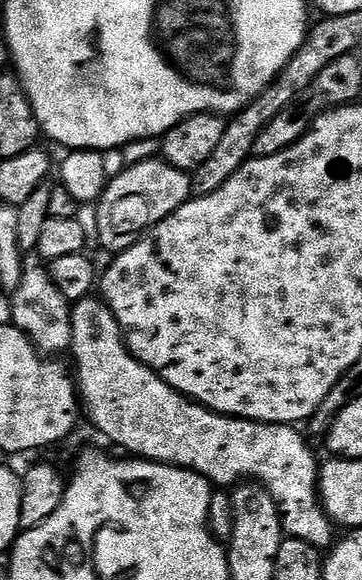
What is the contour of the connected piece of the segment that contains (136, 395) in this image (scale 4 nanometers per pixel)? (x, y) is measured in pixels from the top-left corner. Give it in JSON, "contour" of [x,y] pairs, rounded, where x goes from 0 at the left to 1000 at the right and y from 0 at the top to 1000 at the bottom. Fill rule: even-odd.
{"contour":[[[279,514],[213,519],[193,547],[193,598],[204,628],[215,633],[210,667],[232,698],[235,722],[240,717],[260,729],[260,738],[276,750],[296,752],[315,766],[329,766],[348,778],[340,781],[362,788],[423,793],[428,800],[483,800],[492,807],[528,807],[591,838],[710,831],[740,843],[757,864],[768,867],[768,884],[779,888],[779,914],[798,929],[837,931],[881,948],[909,947],[925,936],[925,905],[878,860],[884,793],[867,788],[865,776],[845,767],[843,755],[823,747],[826,740],[815,733],[732,731],[660,717],[610,717],[547,691],[528,690],[506,676],[489,676],[475,666],[464,666],[464,659],[453,659],[453,652],[442,652],[434,641],[423,641],[362,614],[337,566],[320,555],[304,529]]]}

